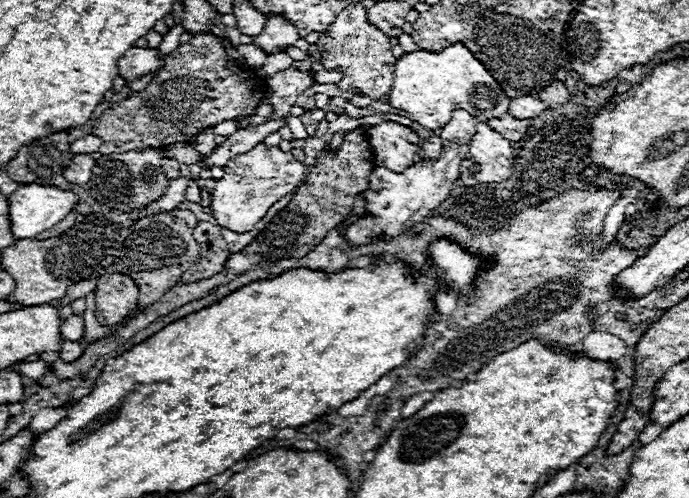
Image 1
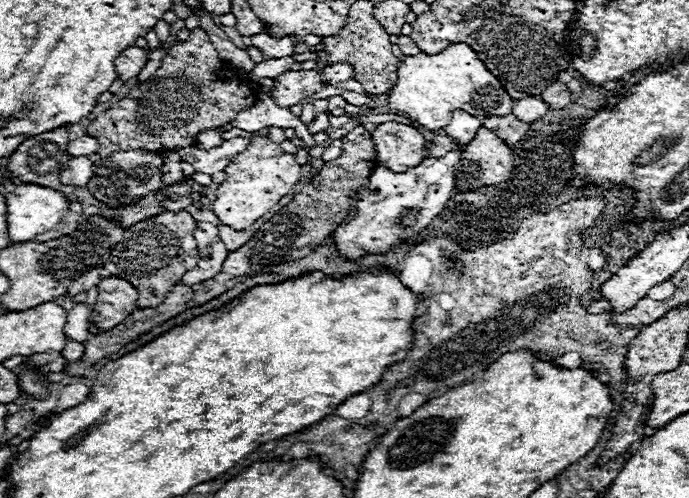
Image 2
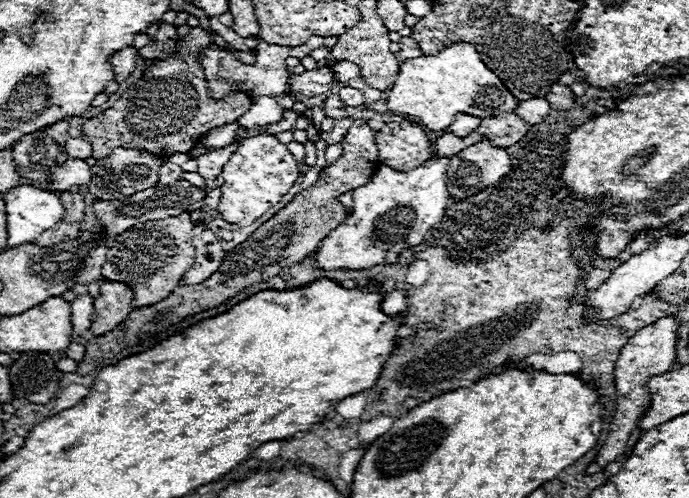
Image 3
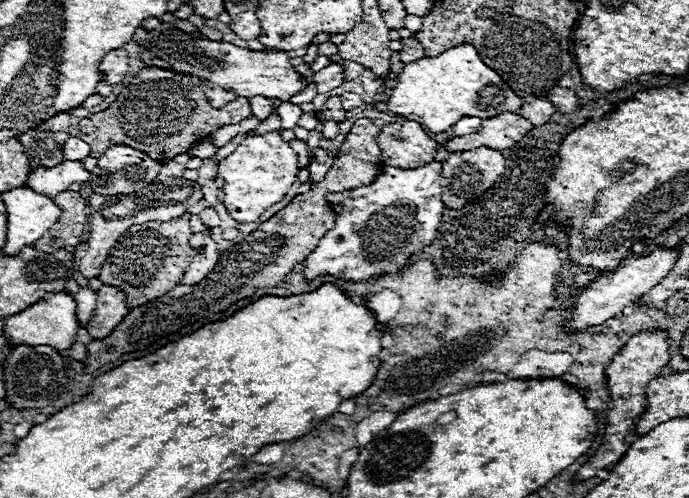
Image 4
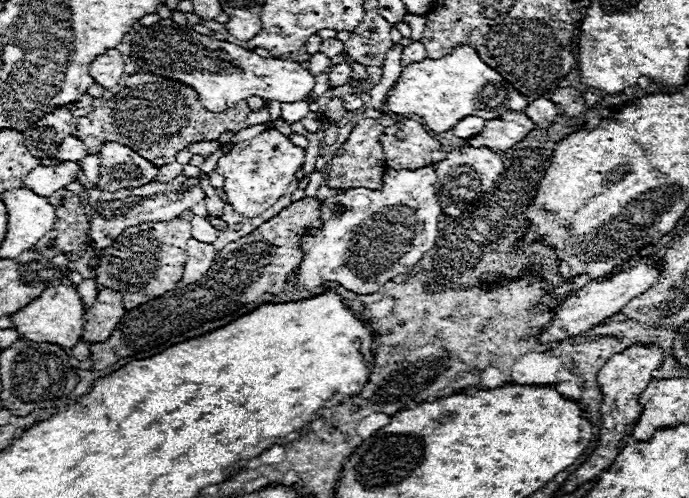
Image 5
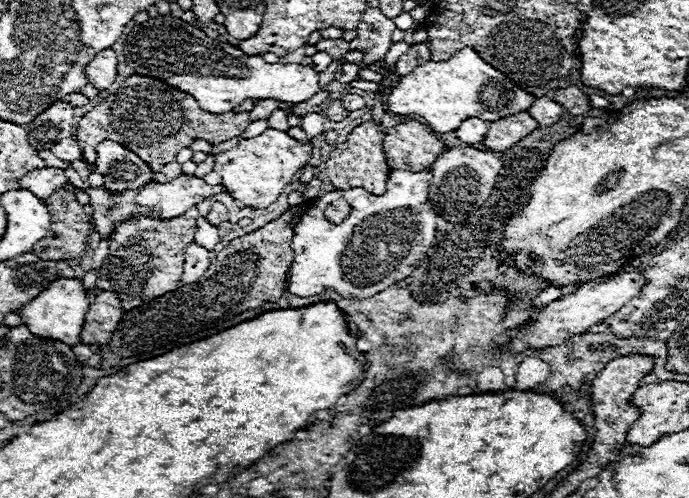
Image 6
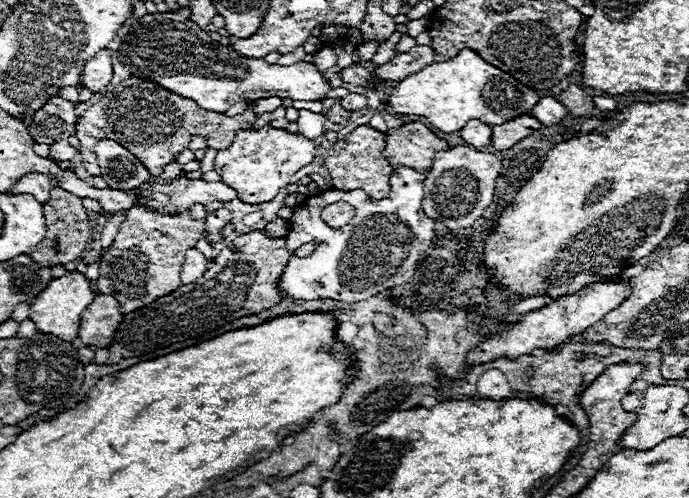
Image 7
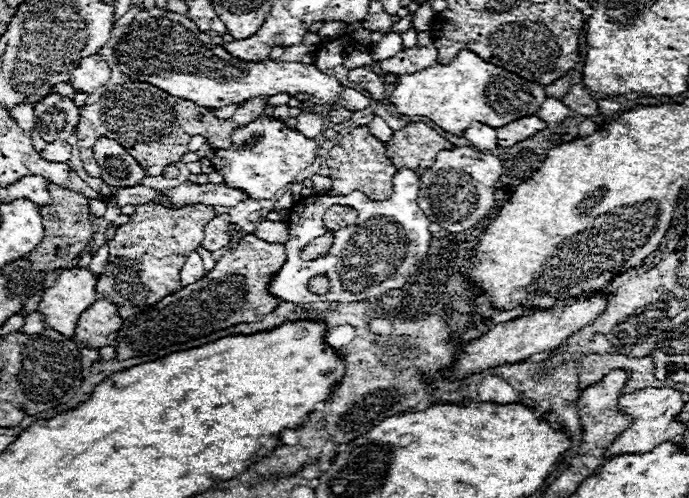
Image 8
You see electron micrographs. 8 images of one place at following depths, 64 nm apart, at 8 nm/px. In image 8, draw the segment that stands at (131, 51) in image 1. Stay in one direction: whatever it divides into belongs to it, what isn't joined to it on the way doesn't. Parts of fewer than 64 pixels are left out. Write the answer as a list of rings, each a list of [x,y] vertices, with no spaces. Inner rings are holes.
[[[94,54],[92,58],[80,60],[80,66],[74,70],[70,84],[78,92],[92,94],[98,86],[104,86],[110,80],[110,74],[112,74],[112,70],[106,64],[106,60],[100,54]]]

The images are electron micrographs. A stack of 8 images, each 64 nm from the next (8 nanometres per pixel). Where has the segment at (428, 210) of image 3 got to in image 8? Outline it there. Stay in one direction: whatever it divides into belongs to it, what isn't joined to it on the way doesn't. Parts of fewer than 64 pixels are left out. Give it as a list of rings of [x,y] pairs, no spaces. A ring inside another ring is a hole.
[[[400,168],[392,178],[392,196],[388,200],[372,200],[364,192],[354,190],[346,196],[328,196],[314,194],[310,198],[302,198],[292,206],[292,214],[288,218],[290,238],[284,244],[288,262],[280,268],[280,274],[272,278],[270,292],[286,302],[308,304],[320,298],[328,298],[328,302],[362,302],[370,298],[378,298],[388,290],[402,288],[406,280],[416,272],[416,260],[426,256],[432,234],[430,220],[418,208],[418,192],[420,192],[420,176],[414,170]],[[334,206],[354,206],[358,218],[352,226],[340,230],[328,230],[324,226],[322,214]],[[324,234],[332,234],[334,242],[328,254],[318,256],[312,262],[304,262],[300,258],[300,250],[308,244],[308,240],[320,238]],[[324,274],[332,284],[328,294],[312,294],[308,290],[308,282],[314,276]]]

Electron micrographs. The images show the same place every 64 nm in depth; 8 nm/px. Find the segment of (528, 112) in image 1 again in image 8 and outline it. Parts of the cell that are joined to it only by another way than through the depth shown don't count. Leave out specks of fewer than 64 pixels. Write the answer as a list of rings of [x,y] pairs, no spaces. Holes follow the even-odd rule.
[[[546,98],[538,112],[536,112],[538,118],[544,118],[546,126],[554,128],[556,124],[560,124],[562,120],[566,120],[568,116],[572,116],[572,110],[568,110],[568,106],[564,106],[560,100],[554,100],[554,98]]]

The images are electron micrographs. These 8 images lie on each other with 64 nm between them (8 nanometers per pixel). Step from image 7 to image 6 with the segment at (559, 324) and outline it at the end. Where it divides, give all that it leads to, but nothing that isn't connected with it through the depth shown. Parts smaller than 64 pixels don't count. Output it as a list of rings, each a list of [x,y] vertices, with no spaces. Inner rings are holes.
[[[638,268],[620,270],[616,274],[608,274],[608,276],[592,280],[592,282],[586,282],[574,294],[568,294],[568,296],[564,296],[564,298],[560,298],[560,300],[556,300],[540,310],[536,310],[530,316],[532,326],[514,334],[512,352],[522,352],[524,348],[558,346],[566,338],[590,330],[594,324],[598,324],[598,322],[606,320],[608,316],[612,316],[614,312],[618,312],[624,306],[624,302],[632,300],[636,294],[640,294],[644,284],[646,284],[646,280]]]

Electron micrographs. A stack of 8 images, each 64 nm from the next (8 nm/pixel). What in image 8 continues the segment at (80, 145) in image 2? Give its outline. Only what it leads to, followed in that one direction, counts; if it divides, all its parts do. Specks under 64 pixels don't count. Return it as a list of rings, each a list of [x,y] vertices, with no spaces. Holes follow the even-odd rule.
[[[64,140],[48,144],[44,150],[44,158],[48,158],[50,162],[68,162],[70,156],[72,156],[72,148]]]

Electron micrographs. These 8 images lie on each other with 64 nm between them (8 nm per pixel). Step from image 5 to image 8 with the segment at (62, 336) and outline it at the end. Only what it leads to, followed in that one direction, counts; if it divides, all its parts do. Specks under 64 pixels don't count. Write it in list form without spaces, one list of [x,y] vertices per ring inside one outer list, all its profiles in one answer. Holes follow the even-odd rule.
[[[70,268],[70,270],[64,270],[56,284],[46,288],[44,290],[44,298],[40,300],[36,312],[42,314],[42,320],[44,320],[44,326],[46,328],[52,328],[60,334],[64,334],[66,338],[72,338],[74,336],[74,328],[76,328],[76,322],[78,322],[78,316],[92,304],[96,302],[98,294],[94,290],[96,286],[96,276],[90,274],[88,270],[82,270],[82,268]]]

